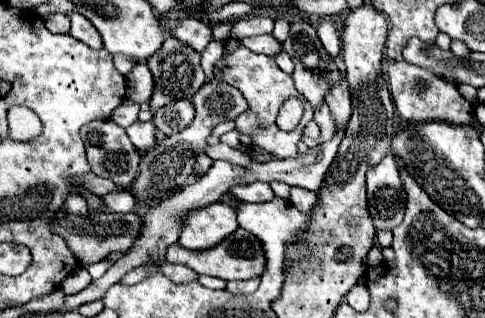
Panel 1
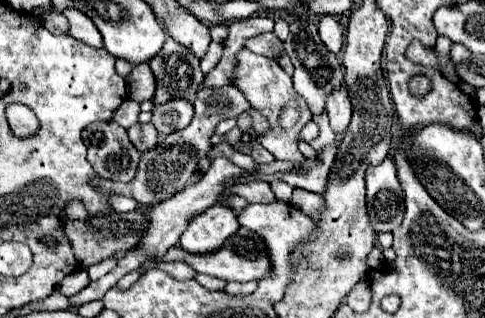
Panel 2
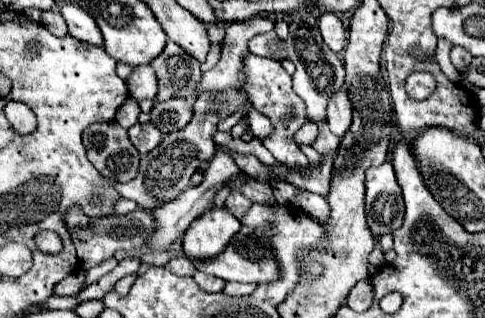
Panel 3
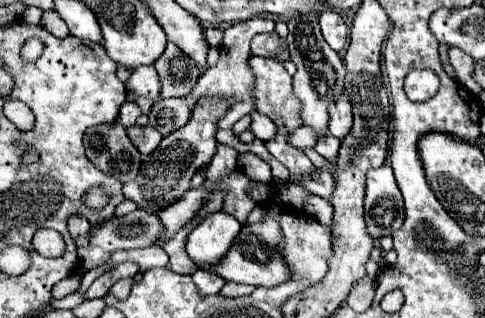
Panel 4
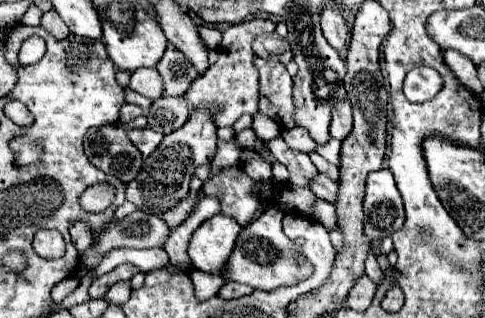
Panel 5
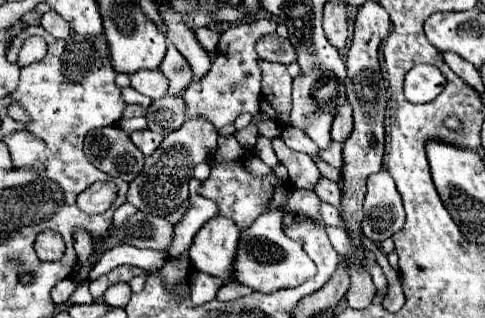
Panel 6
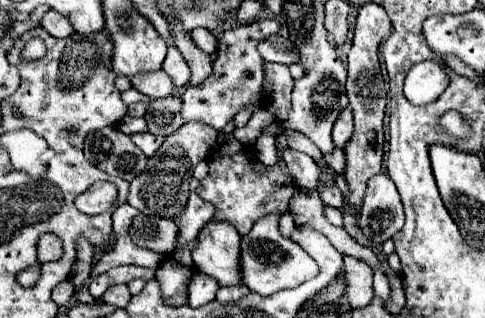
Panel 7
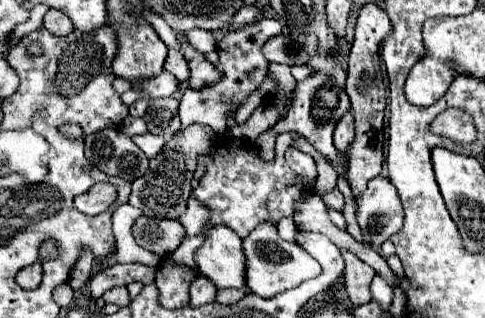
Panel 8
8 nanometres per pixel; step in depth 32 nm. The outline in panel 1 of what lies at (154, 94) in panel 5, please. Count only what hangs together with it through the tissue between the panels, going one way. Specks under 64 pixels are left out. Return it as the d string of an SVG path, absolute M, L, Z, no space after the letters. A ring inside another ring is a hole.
M138 62L126 76L126 98L136 104L148 102L152 96L152 88L154 88L154 80L150 68L144 62Z

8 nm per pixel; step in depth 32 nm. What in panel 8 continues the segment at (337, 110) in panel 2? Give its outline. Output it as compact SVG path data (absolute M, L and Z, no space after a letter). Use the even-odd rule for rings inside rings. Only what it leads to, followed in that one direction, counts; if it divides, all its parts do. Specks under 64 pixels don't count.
M346 112L336 128L334 128L334 146L346 154L348 150L348 144L352 144L352 136L354 136L354 118L352 118L352 112Z

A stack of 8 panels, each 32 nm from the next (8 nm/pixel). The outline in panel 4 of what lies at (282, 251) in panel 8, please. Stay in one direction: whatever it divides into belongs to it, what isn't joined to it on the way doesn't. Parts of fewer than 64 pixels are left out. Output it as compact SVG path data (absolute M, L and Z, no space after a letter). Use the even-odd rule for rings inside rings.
M272 210L264 222L256 224L256 226L242 226L242 230L238 232L238 236L234 238L230 250L226 252L226 256L214 264L208 266L206 272L216 274L224 280L232 280L232 282L242 282L242 284L252 284L252 286L276 286L284 280L288 280L290 270L282 260L280 254L280 234L278 234L278 220L276 220L276 210Z

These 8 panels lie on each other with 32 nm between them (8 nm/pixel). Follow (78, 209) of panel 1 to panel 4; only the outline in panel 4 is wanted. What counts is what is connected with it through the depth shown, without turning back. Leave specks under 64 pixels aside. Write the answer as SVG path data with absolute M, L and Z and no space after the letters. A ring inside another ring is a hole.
M72 214L68 218L68 230L70 230L76 246L84 246L88 242L86 236L88 236L88 230L90 230L90 222L80 214Z

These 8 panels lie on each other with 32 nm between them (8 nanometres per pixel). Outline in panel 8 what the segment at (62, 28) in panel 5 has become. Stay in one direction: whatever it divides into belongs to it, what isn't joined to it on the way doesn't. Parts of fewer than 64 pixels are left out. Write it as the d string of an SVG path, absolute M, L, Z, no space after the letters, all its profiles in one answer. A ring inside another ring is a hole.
M52 8L44 16L44 28L48 28L56 36L64 36L64 34L70 34L74 30L72 22L62 12L52 10Z

